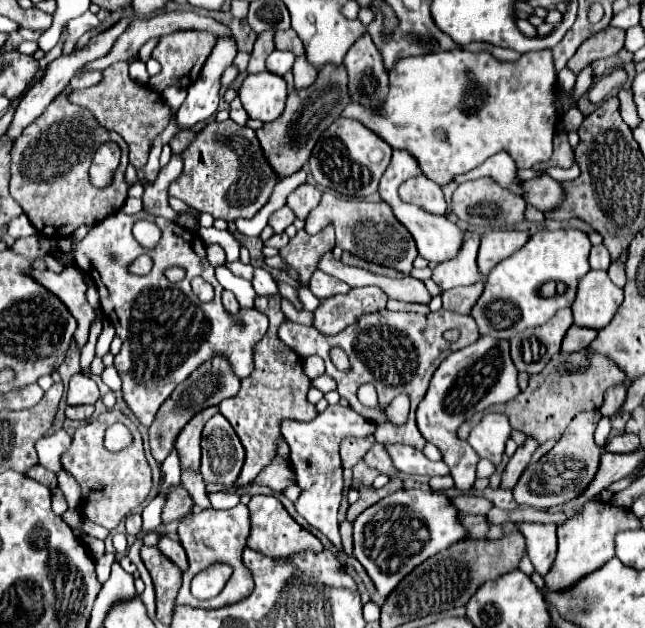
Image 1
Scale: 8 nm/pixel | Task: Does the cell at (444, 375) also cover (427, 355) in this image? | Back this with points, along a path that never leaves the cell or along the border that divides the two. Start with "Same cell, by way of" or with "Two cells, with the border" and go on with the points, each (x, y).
Two cells, with the border (426, 442), (416, 424), (416, 410), (427, 394), (433, 374), (450, 352), (468, 347), (470, 344), (475, 343), (481, 335)

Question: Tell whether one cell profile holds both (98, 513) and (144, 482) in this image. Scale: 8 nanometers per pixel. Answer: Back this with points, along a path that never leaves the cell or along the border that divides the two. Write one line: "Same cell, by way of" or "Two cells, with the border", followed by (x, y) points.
Same cell, by way of (116, 490)

